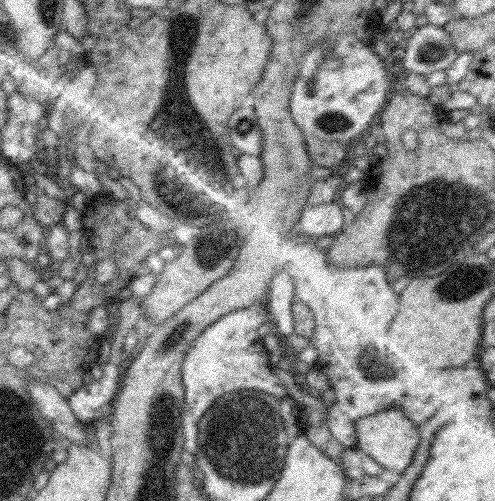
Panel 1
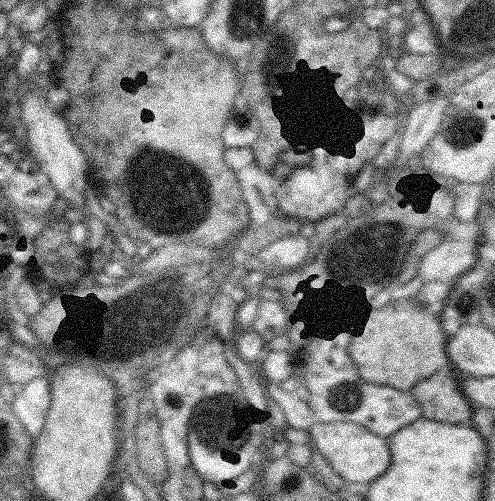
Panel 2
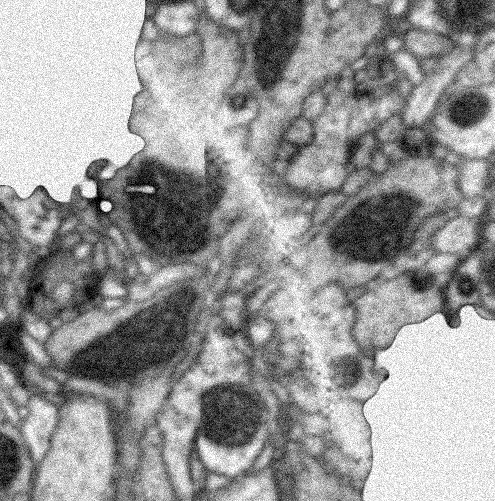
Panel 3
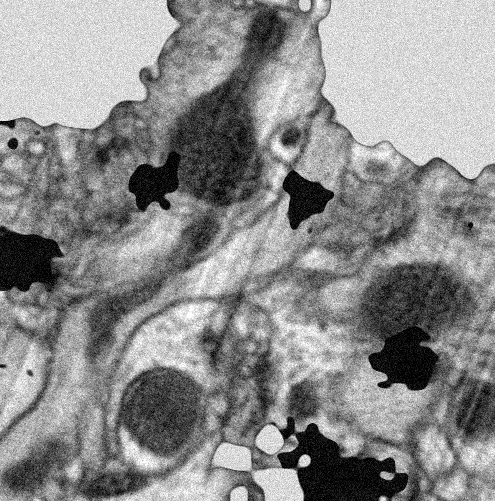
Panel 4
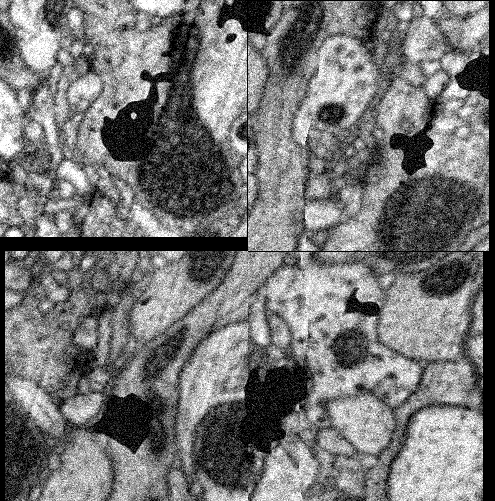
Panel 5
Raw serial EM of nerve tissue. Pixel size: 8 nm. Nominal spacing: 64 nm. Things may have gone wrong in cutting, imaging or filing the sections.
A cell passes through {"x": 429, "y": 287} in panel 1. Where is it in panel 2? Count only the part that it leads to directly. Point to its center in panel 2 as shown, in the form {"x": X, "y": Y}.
{"x": 401, "y": 344}

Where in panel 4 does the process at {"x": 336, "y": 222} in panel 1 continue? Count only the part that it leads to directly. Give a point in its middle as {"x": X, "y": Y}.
{"x": 318, "y": 259}

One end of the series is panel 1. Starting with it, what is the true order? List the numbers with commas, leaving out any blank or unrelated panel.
1, 5, 4, 3, 2

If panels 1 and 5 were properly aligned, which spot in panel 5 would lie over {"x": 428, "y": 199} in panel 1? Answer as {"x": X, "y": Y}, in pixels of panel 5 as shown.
{"x": 429, "y": 191}

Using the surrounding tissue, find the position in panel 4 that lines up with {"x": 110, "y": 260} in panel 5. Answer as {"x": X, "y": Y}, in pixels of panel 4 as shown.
{"x": 118, "y": 192}

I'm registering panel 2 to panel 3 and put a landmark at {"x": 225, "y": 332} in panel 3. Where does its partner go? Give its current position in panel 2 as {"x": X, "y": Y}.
{"x": 220, "y": 342}

